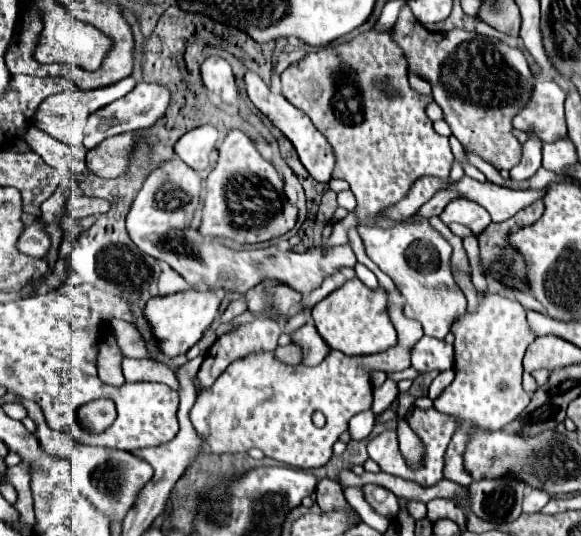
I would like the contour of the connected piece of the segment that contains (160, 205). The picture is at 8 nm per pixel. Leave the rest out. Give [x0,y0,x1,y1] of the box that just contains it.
[126,159,356,295]

